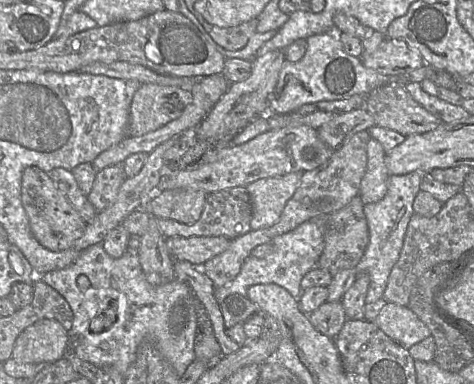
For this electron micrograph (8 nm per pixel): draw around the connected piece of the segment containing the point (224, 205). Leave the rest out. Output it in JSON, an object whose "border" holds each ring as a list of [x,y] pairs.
{"border":[[[237,186],[208,193],[202,214],[193,224],[183,224],[172,219],[158,219],[158,227],[165,238],[173,236],[224,236],[230,240],[251,230],[252,203],[247,188]]]}

